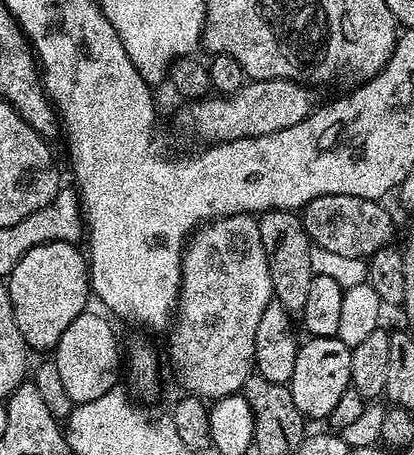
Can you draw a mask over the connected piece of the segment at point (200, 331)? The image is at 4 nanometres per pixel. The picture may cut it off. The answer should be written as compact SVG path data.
M233 214L199 225L182 252L178 308L169 331L170 362L186 389L183 391L203 400L217 400L237 394L245 387L250 375L255 373L256 328L273 296L274 285L268 272L268 256L260 240L260 228L255 215Z

